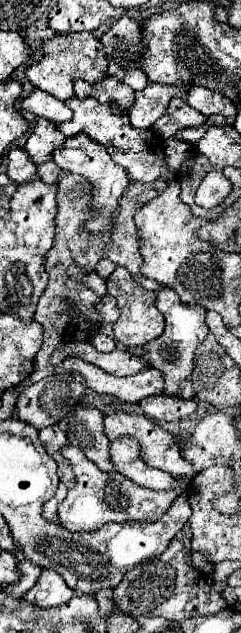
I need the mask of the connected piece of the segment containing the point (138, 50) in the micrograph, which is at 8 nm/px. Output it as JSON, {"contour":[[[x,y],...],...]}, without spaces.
{"contour":[[[122,16],[102,34],[100,40],[108,56],[108,74],[116,76],[134,90],[142,90],[148,80],[138,62],[144,50],[140,42],[140,22]]]}

